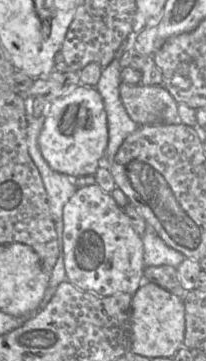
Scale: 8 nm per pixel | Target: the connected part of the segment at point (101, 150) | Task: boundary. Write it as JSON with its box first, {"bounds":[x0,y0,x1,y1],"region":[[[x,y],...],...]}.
{"bounds":[38,84,108,178],"region":[[[79,84],[68,94],[56,99],[51,104],[44,120],[38,144],[43,158],[56,172],[74,178],[94,175],[100,167],[100,159],[105,156],[108,145],[107,114],[102,97],[96,87]]]}

